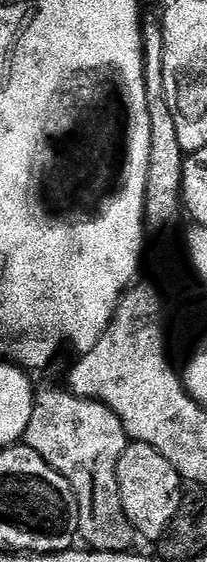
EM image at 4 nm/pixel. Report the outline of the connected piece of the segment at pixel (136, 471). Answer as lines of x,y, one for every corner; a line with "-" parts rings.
131,441
118,461
118,487
124,516
128,516
135,535
142,537
143,534
151,540
161,538
182,503
184,481
176,468
156,448

